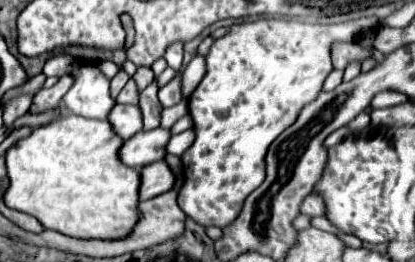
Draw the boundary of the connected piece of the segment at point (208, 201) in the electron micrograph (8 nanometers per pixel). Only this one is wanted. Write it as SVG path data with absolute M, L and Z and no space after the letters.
M374 16L340 24L306 24L278 18L232 24L228 34L210 46L206 54L206 74L188 102L196 138L180 156L184 184L176 200L182 212L202 226L228 226L240 214L248 194L264 182L264 156L272 140L286 130L296 120L298 112L322 90L324 80L332 72L330 48L336 42L356 42L356 38L364 36L366 32L376 32L378 28L380 22Z

